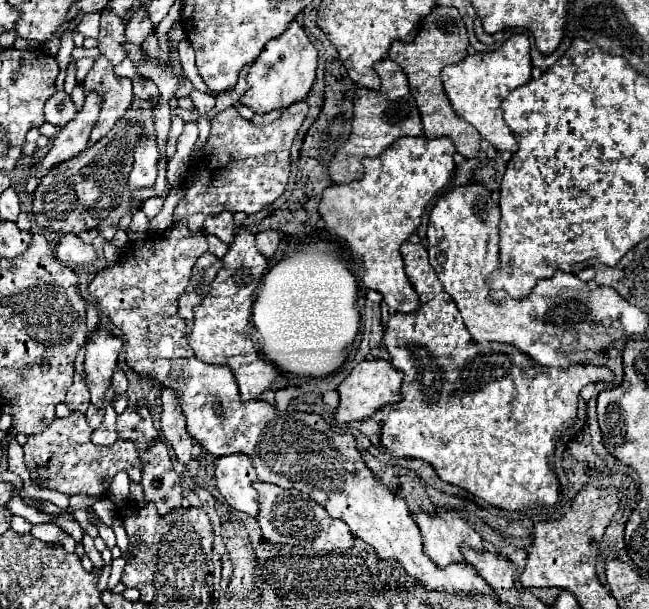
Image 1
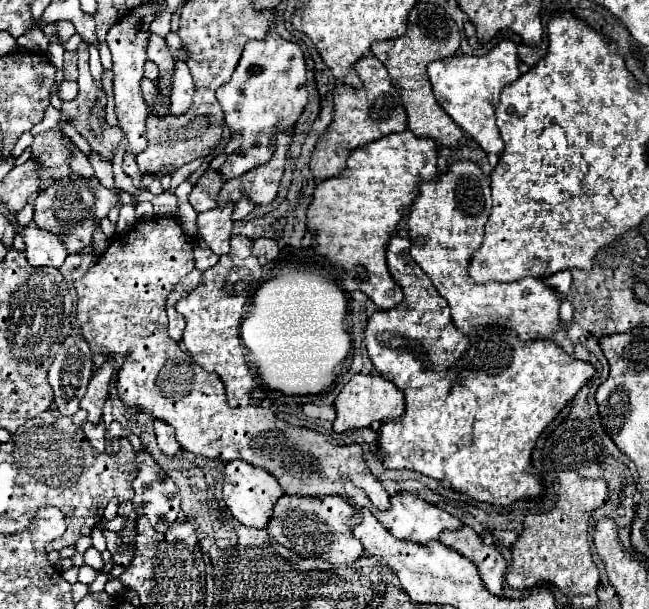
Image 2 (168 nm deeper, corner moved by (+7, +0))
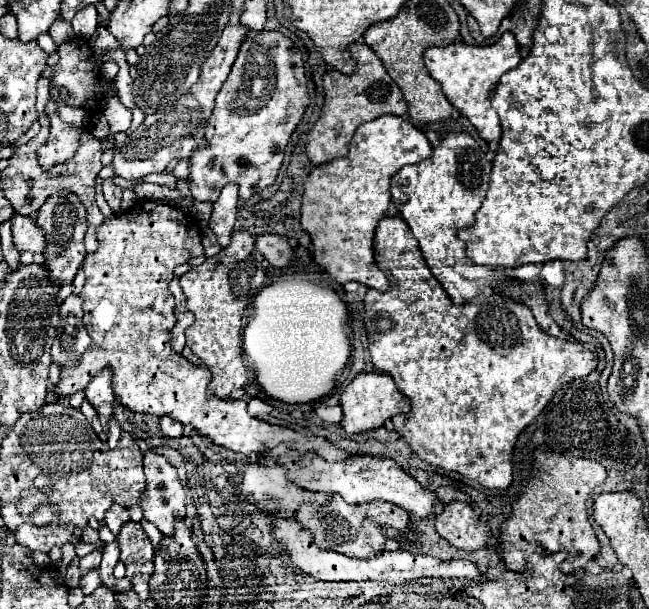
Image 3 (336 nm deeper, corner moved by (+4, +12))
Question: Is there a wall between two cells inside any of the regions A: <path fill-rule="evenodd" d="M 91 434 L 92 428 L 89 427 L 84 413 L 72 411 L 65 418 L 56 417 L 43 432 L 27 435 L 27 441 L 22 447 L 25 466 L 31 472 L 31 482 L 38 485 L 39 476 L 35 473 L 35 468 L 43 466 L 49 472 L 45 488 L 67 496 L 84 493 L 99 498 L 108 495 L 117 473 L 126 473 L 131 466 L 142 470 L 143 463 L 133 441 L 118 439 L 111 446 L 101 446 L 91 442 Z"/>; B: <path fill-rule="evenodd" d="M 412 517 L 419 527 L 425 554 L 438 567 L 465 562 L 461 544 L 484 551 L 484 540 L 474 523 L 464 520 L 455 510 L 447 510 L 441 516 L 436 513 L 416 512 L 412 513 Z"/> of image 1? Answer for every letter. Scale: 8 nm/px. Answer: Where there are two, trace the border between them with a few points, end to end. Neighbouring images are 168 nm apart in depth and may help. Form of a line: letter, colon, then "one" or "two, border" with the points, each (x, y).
A: one
B: one

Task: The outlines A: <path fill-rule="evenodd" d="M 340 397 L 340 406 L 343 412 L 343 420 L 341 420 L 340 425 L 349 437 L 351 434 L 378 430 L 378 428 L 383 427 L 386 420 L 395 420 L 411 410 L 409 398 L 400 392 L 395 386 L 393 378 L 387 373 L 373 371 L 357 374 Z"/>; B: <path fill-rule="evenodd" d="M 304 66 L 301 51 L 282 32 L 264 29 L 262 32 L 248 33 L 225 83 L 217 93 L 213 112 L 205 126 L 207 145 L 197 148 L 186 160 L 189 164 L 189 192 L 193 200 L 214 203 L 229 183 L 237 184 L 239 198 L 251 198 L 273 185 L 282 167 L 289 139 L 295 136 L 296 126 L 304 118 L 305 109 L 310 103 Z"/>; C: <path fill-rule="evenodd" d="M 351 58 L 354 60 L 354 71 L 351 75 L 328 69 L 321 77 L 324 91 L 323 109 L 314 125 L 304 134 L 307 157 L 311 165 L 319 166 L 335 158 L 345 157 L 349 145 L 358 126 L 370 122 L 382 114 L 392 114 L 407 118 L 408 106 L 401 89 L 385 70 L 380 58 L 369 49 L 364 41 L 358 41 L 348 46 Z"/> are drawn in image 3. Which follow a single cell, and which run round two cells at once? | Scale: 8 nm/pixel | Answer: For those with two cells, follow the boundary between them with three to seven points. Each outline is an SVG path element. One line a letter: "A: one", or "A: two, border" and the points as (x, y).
A: one
B: one
C: one

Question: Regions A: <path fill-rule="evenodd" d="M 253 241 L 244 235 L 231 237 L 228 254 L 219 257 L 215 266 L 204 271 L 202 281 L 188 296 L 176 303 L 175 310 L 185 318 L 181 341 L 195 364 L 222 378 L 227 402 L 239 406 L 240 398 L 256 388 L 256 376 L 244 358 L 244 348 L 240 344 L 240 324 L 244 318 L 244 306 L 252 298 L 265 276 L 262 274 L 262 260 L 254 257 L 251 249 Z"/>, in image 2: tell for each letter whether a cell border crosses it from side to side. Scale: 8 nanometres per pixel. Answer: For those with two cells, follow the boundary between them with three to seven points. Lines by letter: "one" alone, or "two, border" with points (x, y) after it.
A: one

